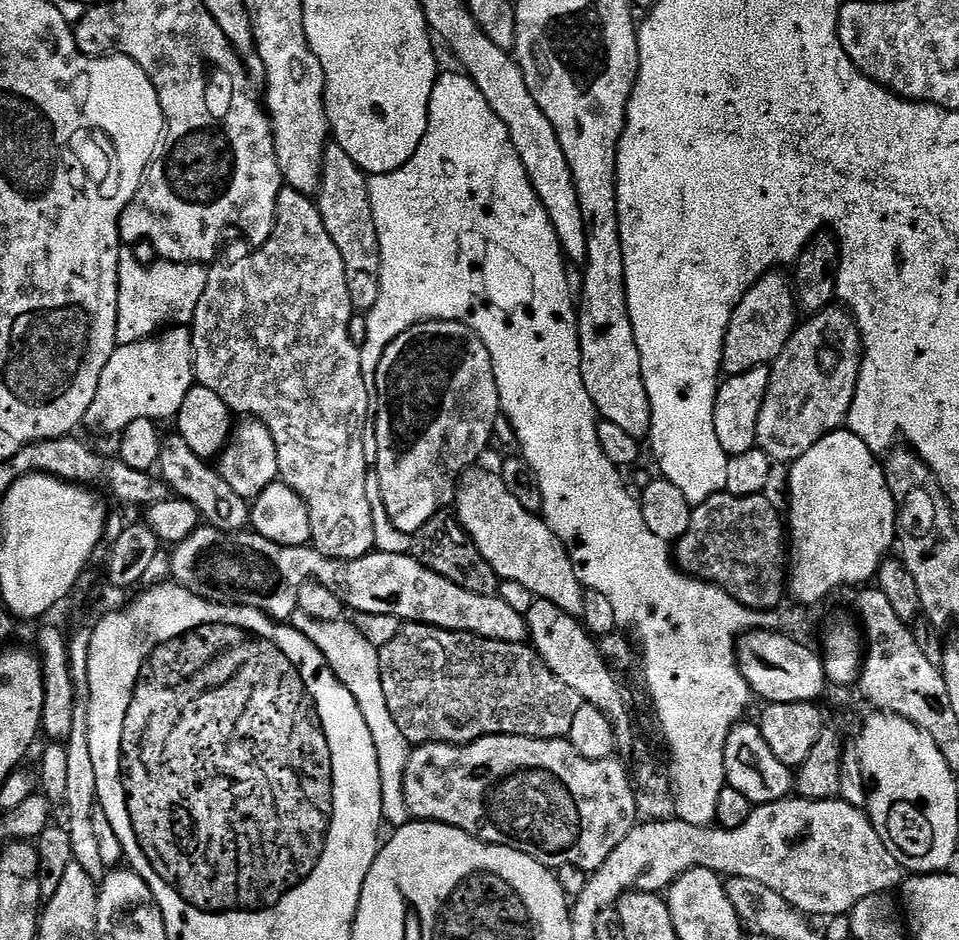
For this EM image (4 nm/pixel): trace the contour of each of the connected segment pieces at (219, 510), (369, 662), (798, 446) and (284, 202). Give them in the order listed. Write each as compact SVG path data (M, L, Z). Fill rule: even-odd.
M178 434L165 435L159 446L158 473L159 479L167 485L169 489L173 488L175 495L179 499L190 502L200 512L200 519L205 525L211 526L213 529L221 532L238 532L247 529L250 524L250 504L247 499L238 494L234 494L234 490L230 490L230 486L226 486L226 482L220 477L219 471L209 461L203 460L198 454L194 454L194 450L190 450L190 446L186 446L184 439Z
M296 610L288 618L293 628L296 628L304 637L310 638L319 653L323 655L325 664L331 669L340 684L349 690L356 705L360 708L367 727L373 737L381 736L378 741L378 760L386 769L399 769L402 764L402 752L400 756L400 747L405 747L406 741L401 736L394 718L387 714L386 698L382 694L380 685L380 662L378 659L377 645L372 644L356 627L347 619L341 618L334 622L323 622L310 618L305 612ZM376 708L377 709L376 709ZM380 712L381 716L380 716Z
M832 307L817 311L809 324L801 323L771 361L768 389L756 423L755 447L763 450L773 462L796 460L805 448L833 427L836 371L840 368L840 331L844 328L845 313L839 307Z
M281 187L276 196L276 223L272 226L272 233L268 235L268 241L259 245L249 256L228 264L225 268L211 269L208 272L208 281L203 292L196 297L194 307L191 309L192 324L190 323L190 335L192 337L192 358L194 361L194 376L199 387L214 390L222 402L226 402L229 412L239 414L244 418L261 420L272 435L276 447L276 470L279 479L288 487L293 488L303 500L308 509L308 525L312 531L310 537L311 547L323 556L331 556L333 560L357 560L369 551L370 544L366 539L360 540L360 500L356 497L356 488L352 485L352 435L356 432L356 423L360 415L370 408L370 388L366 383L366 377L360 371L360 357L357 345L352 345L350 330L345 328L345 318L351 318L352 296L348 293L350 280L344 270L344 263L338 254L338 246L326 234L326 226L320 218L320 212L315 203L305 193L296 188Z

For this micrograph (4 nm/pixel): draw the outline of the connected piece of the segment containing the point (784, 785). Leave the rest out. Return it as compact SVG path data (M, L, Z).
M755 723L743 724L733 727L724 738L724 778L727 787L738 790L738 794L745 796L752 806L774 804L791 797L794 792L793 769L774 758Z

